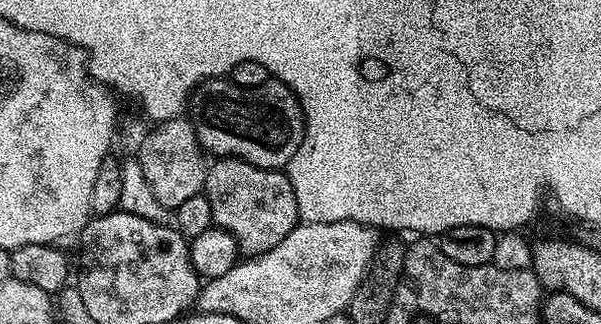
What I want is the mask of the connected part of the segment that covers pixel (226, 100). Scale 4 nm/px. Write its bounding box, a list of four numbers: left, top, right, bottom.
[194,76,304,170]

